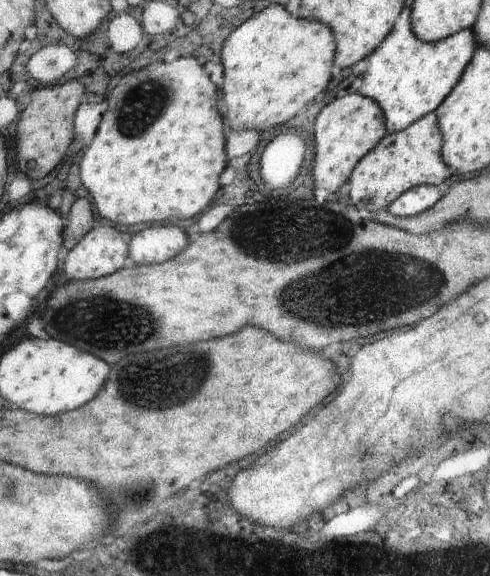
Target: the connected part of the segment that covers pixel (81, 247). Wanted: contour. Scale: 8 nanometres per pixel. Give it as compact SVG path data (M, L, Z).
M96 224L71 250L68 250L64 273L68 275L68 279L94 279L130 266L129 259L129 236L110 225Z

